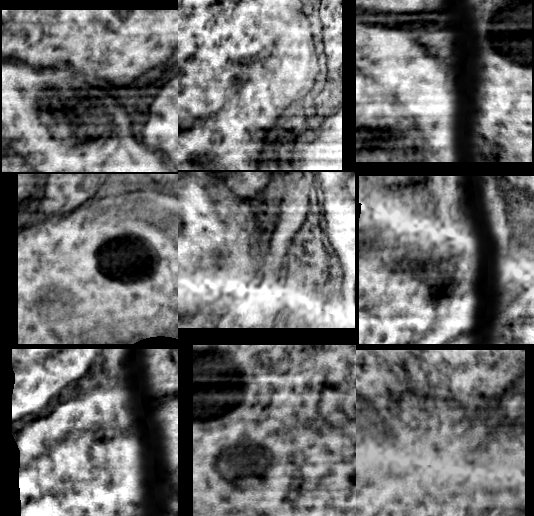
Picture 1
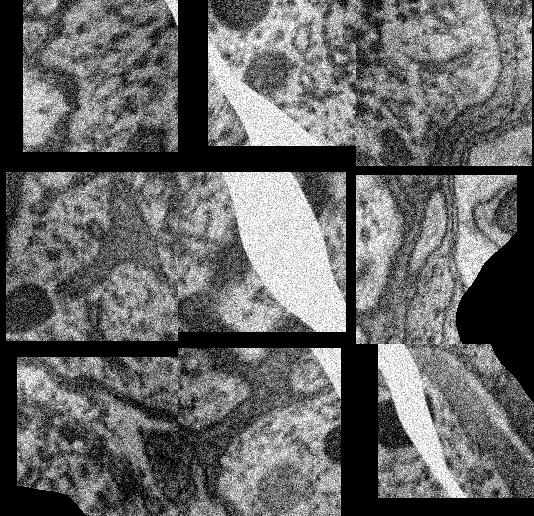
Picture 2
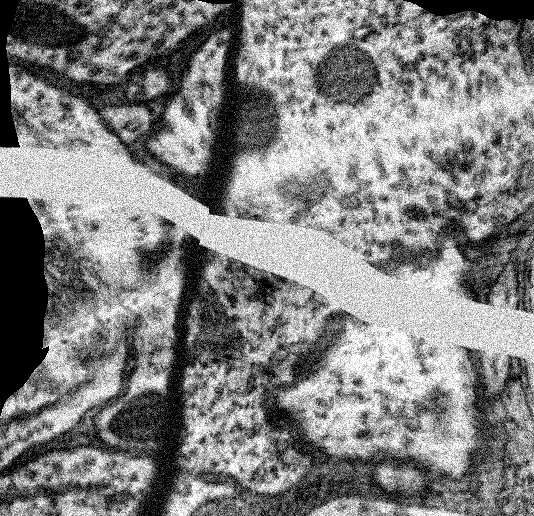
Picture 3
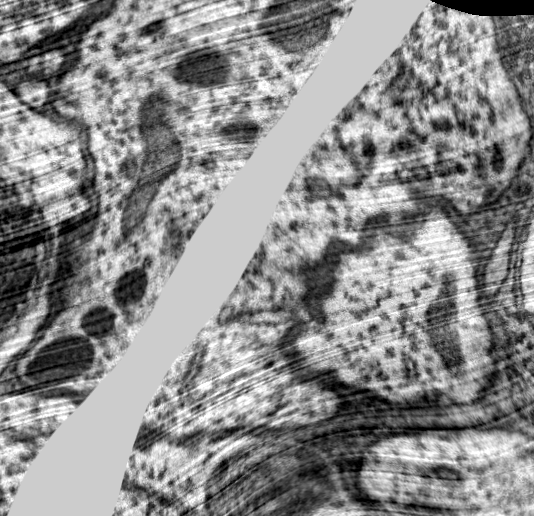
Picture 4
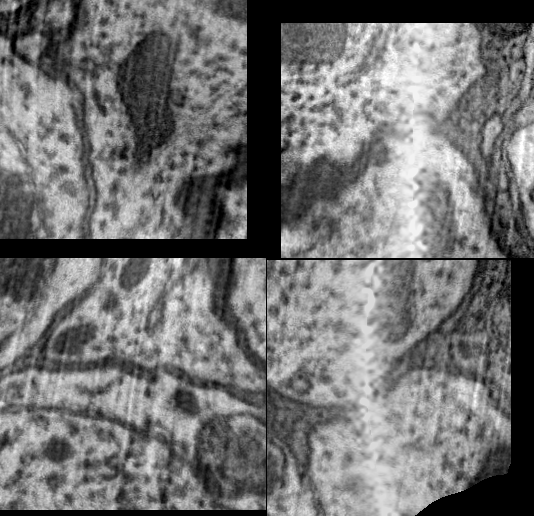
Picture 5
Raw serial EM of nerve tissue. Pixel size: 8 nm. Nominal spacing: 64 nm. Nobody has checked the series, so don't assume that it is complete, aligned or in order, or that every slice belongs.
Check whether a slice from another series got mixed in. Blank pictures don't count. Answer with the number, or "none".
none

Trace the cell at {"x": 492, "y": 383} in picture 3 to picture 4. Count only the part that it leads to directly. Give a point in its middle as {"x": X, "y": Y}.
{"x": 497, "y": 268}

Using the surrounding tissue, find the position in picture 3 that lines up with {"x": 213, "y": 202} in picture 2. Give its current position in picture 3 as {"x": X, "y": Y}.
{"x": 321, "y": 304}

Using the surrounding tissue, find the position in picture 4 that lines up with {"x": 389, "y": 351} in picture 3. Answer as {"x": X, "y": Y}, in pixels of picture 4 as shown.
{"x": 401, "y": 284}

